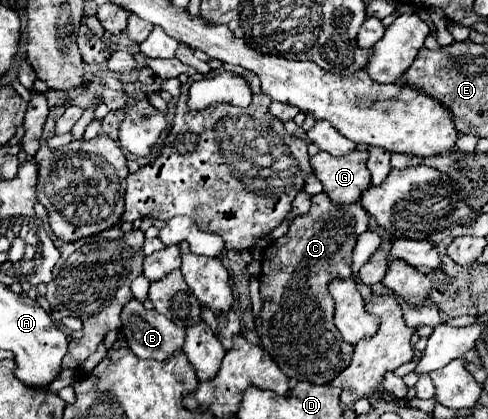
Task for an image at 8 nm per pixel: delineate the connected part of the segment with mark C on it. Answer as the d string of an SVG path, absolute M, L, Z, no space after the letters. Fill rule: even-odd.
M328 193L312 195L312 205L306 215L300 215L288 227L288 233L276 239L262 251L262 271L258 275L260 281L260 299L262 311L256 317L256 333L264 351L278 363L278 367L296 381L308 381L326 385L330 383L346 365L350 363L354 347L340 339L338 329L334 327L334 303L328 295L328 283L334 277L348 279L352 275L352 249L356 237L370 227L368 213L360 203L356 205L334 205L330 203Z

